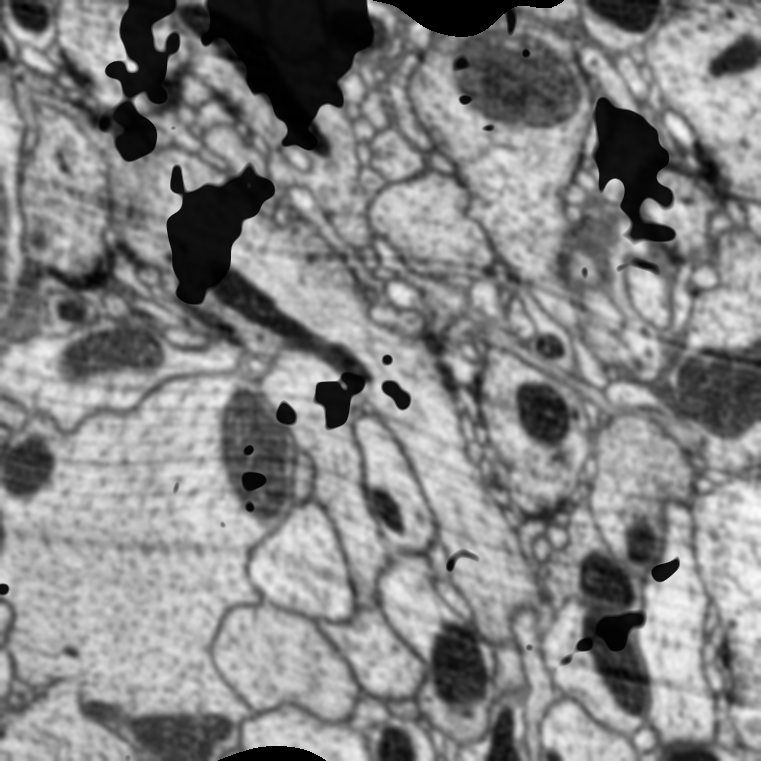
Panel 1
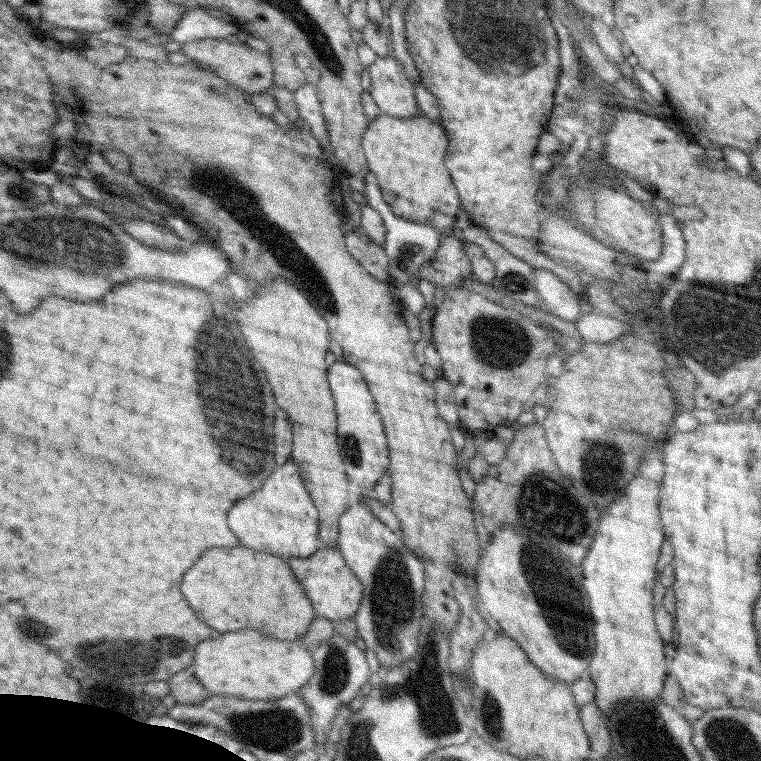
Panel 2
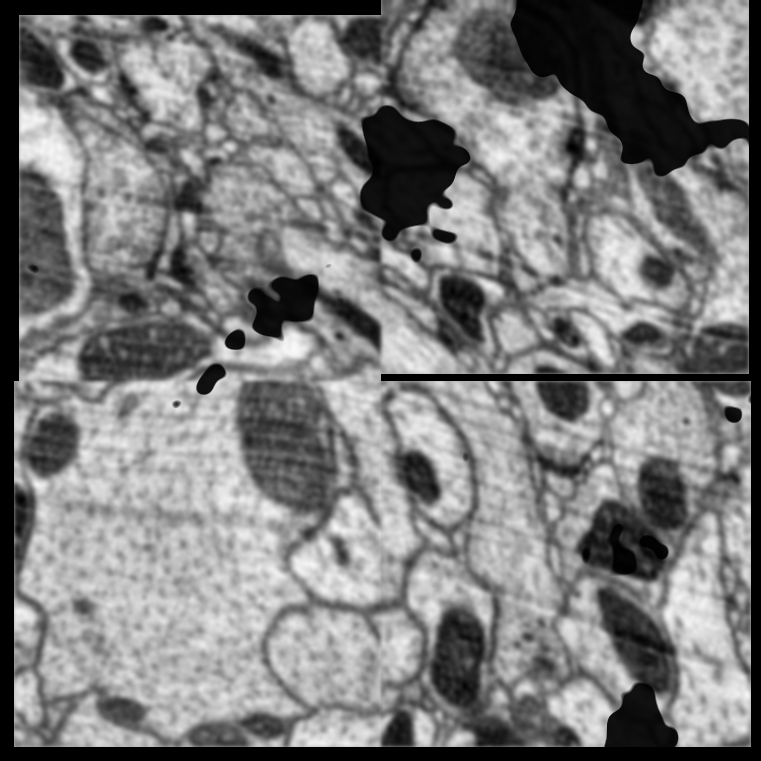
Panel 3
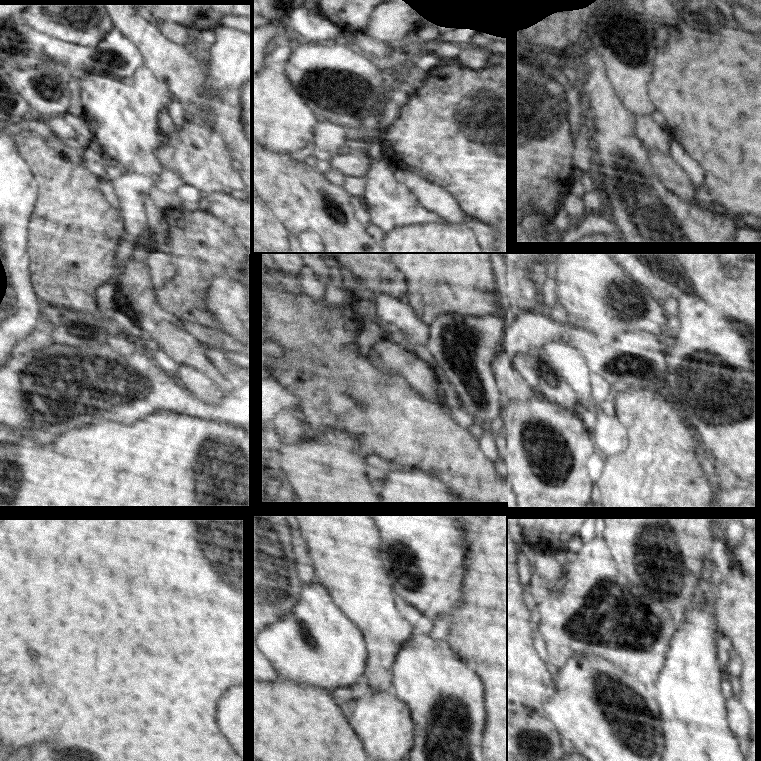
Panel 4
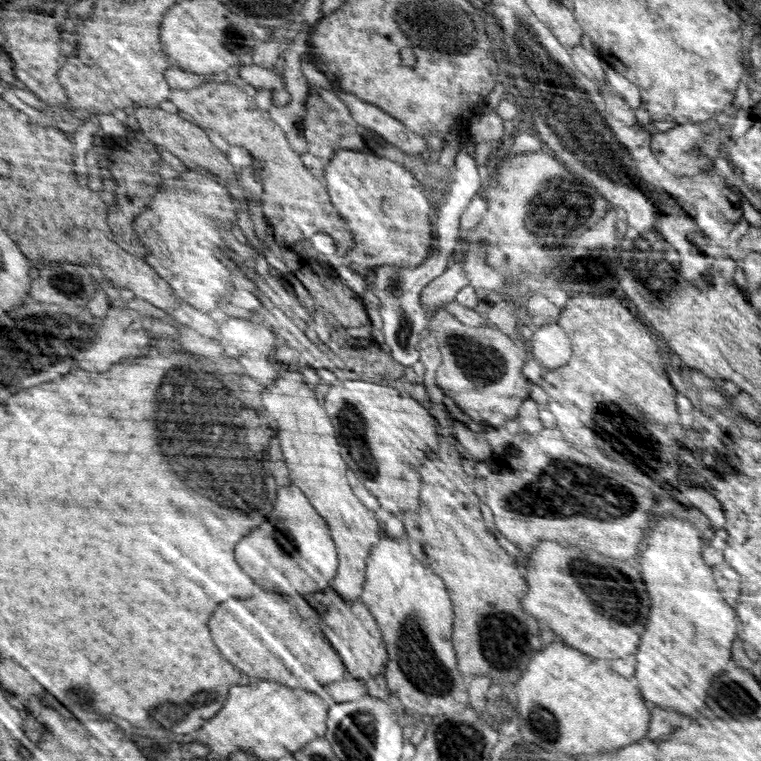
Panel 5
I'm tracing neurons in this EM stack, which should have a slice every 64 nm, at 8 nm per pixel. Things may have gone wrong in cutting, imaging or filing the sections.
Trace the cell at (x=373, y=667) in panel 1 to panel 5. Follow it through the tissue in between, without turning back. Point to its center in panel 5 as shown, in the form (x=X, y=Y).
(x=352, y=630)

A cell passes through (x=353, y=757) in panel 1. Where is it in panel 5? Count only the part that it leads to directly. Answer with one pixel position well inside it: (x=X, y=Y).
(x=270, y=722)

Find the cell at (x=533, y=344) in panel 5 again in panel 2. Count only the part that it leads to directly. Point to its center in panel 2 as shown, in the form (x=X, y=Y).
(x=598, y=330)

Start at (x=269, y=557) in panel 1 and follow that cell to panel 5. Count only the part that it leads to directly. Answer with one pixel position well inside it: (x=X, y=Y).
(x=294, y=552)

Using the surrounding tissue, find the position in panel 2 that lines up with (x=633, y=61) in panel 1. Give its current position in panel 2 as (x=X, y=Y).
(x=602, y=15)

